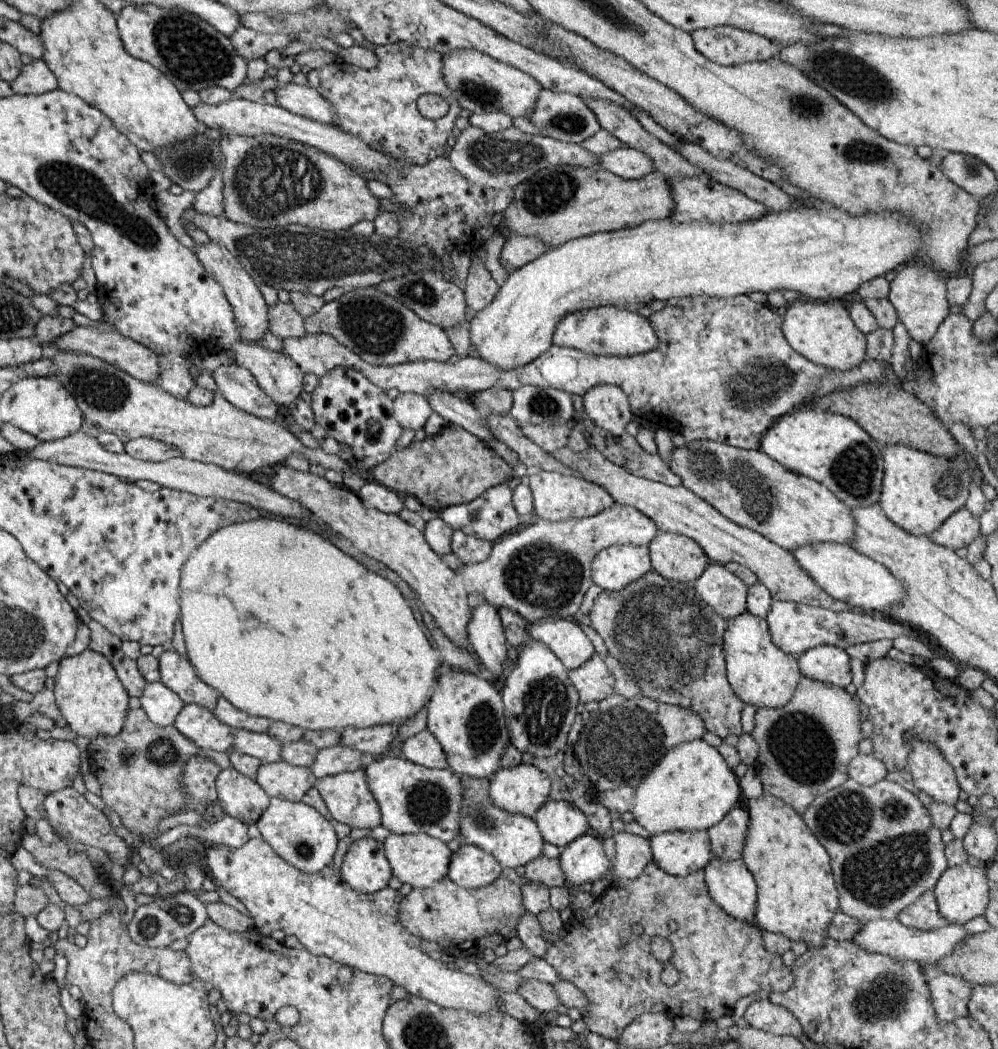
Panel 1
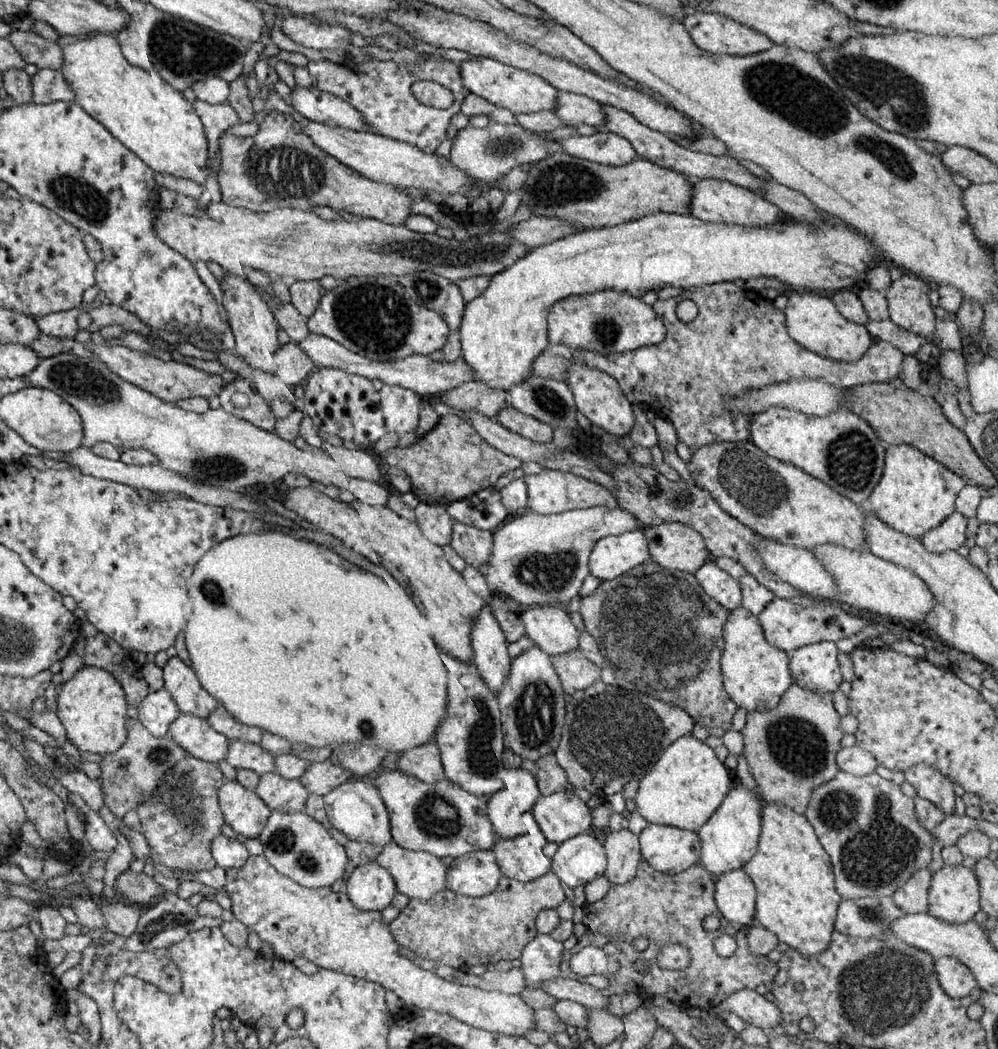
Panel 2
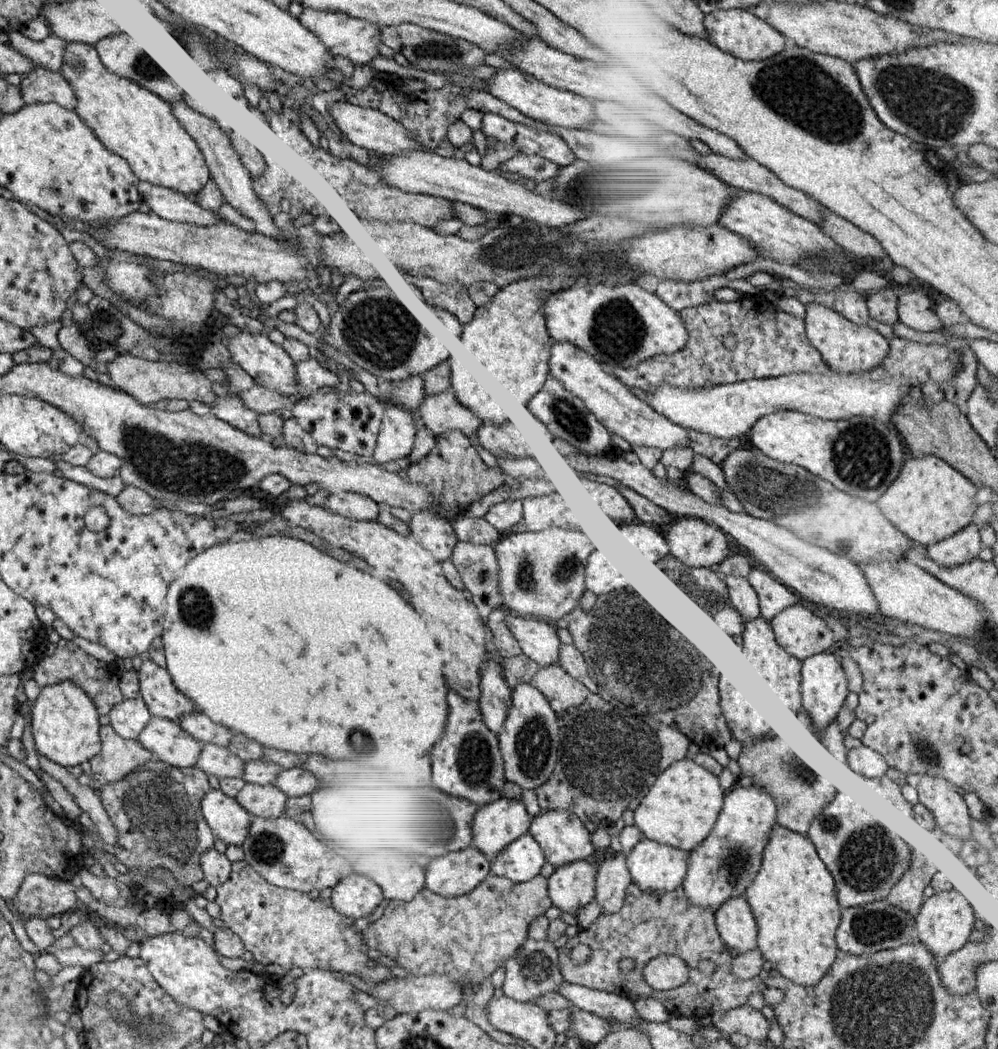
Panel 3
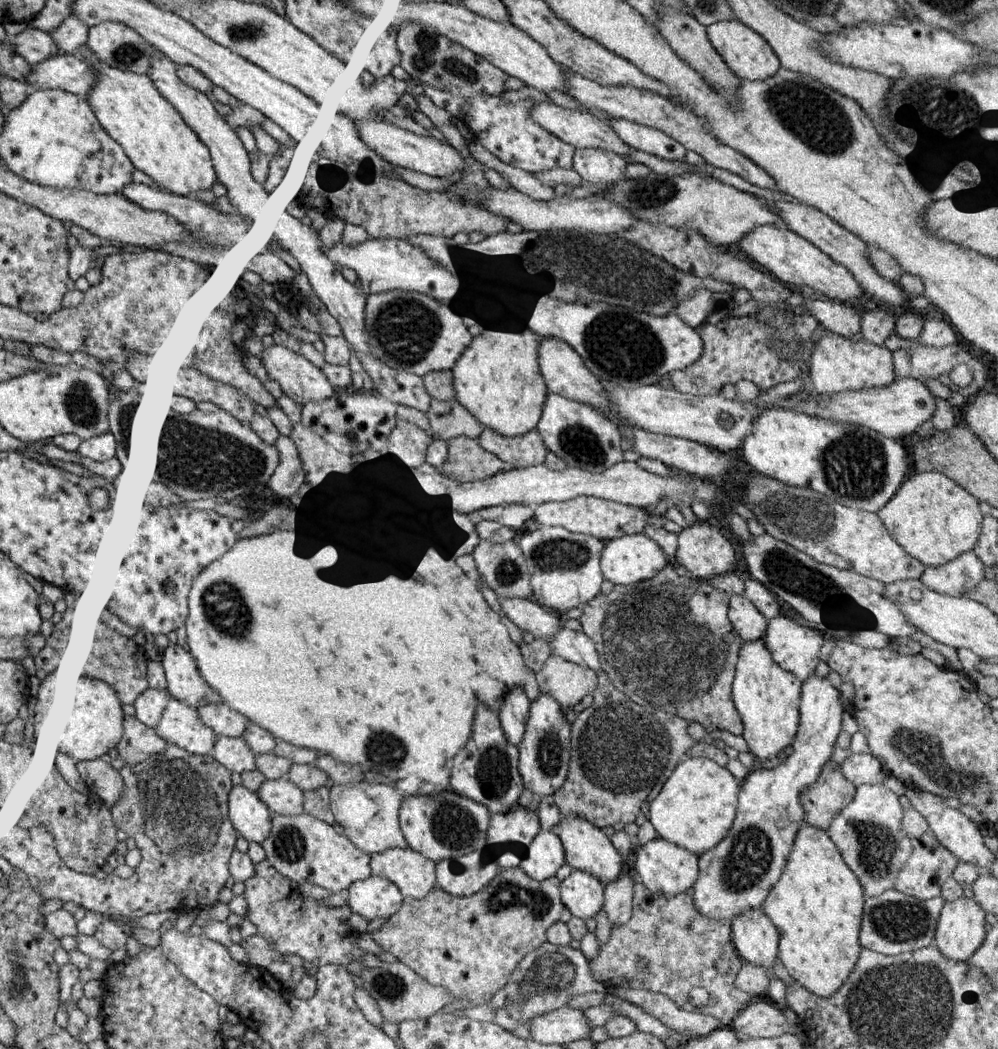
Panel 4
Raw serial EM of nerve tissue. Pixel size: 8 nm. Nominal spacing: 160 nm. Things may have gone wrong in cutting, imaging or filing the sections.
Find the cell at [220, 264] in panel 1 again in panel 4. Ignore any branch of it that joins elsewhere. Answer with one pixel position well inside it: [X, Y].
[298, 378]

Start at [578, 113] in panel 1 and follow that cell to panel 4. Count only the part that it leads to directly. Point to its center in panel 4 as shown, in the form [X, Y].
[639, 137]

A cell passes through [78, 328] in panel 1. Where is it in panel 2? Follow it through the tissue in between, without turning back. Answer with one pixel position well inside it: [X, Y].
[170, 382]

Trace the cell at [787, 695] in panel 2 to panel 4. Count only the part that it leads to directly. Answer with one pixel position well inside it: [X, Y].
[821, 800]

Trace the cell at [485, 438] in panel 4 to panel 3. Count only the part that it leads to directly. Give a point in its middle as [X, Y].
[510, 440]

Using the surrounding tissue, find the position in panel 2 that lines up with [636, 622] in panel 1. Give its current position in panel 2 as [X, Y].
[632, 613]

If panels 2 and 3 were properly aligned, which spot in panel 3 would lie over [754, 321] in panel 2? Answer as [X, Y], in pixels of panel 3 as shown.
[767, 322]

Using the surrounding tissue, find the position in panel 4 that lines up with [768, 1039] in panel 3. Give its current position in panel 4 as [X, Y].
[782, 1038]

